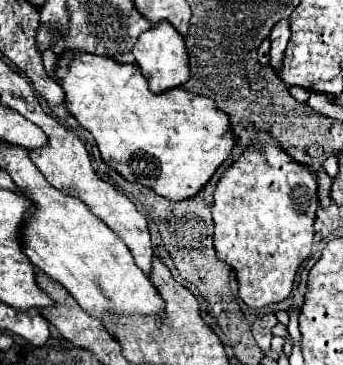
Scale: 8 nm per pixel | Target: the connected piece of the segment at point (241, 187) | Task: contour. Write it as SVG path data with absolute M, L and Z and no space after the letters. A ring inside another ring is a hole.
M263 135L263 143L257 143L253 147L249 147L223 175L223 179L219 181L217 189L215 189L215 205L213 205L213 221L215 221L215 251L217 251L217 257L221 261L225 261L229 267L233 267L235 271L235 277L237 277L237 283L239 283L239 297L245 301L247 307L253 307L253 309L259 309L259 307L267 307L271 303L279 303L283 299L289 297L291 289L293 289L293 281L295 281L295 273L301 265L301 261L305 261L311 253L311 245L313 245L313 221L315 221L315 211L319 207L319 201L317 201L317 177L313 171L309 171L305 165L299 165L295 163L279 145L275 145L277 141L273 141L269 135ZM297 195L305 195L307 199L297 199Z

